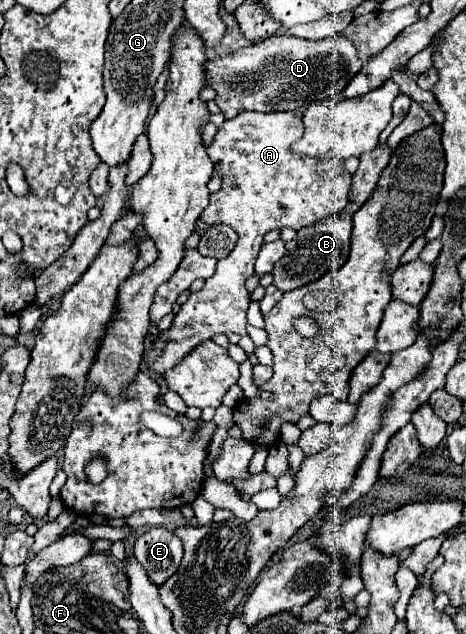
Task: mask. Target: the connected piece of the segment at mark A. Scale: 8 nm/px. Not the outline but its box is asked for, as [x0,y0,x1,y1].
[149,111,351,375]

